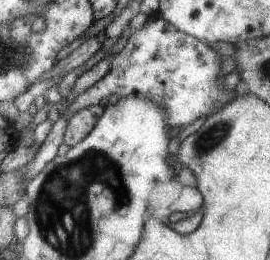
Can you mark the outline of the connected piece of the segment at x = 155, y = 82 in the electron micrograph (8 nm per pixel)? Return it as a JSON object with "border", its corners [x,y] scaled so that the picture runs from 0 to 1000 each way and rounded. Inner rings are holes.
{"border":[[[552,62],[541,88],[474,142],[452,192],[411,219],[404,277],[322,350],[285,365],[267,400],[219,442],[126,608],[89,638],[89,715],[215,588],[207,573],[233,546],[237,500],[267,438],[304,412],[363,400],[415,358],[444,377],[481,362],[519,365],[578,396],[607,427],[607,473],[622,473],[622,488],[652,488],[656,504],[744,442],[807,427],[830,396],[867,381],[867,358],[885,350],[878,338],[848,350],[830,335],[833,296],[815,281],[815,219],[767,165],[659,119],[611,73]]]}

